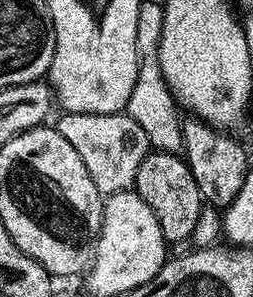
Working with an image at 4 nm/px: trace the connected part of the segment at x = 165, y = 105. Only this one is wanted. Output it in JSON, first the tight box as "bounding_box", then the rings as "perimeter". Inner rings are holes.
{"bounding_box":[125,28,184,154],"perimeter":[[[159,28],[152,31],[141,30],[137,33],[137,53],[139,59],[137,82],[133,87],[132,96],[129,97],[125,113],[145,129],[148,144],[159,151],[178,154],[184,148],[183,119],[180,110],[168,89],[161,73],[159,61]]]}

